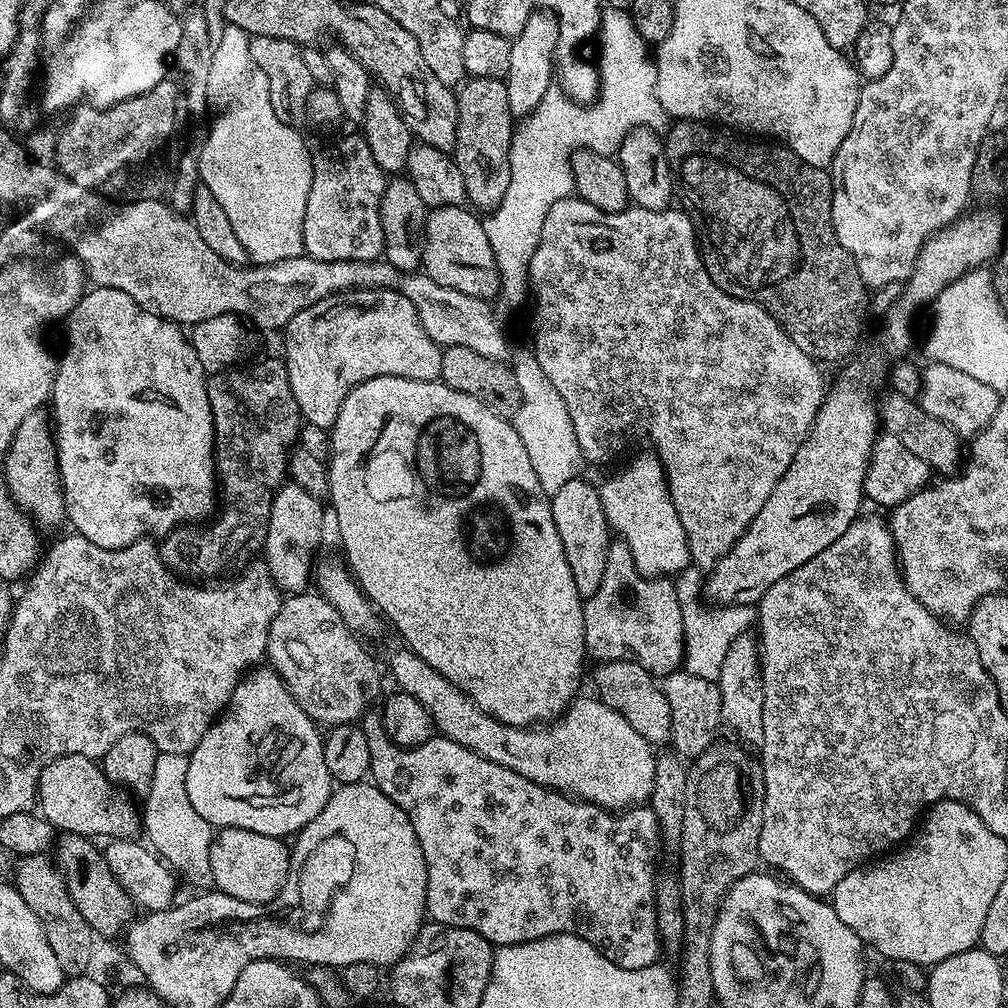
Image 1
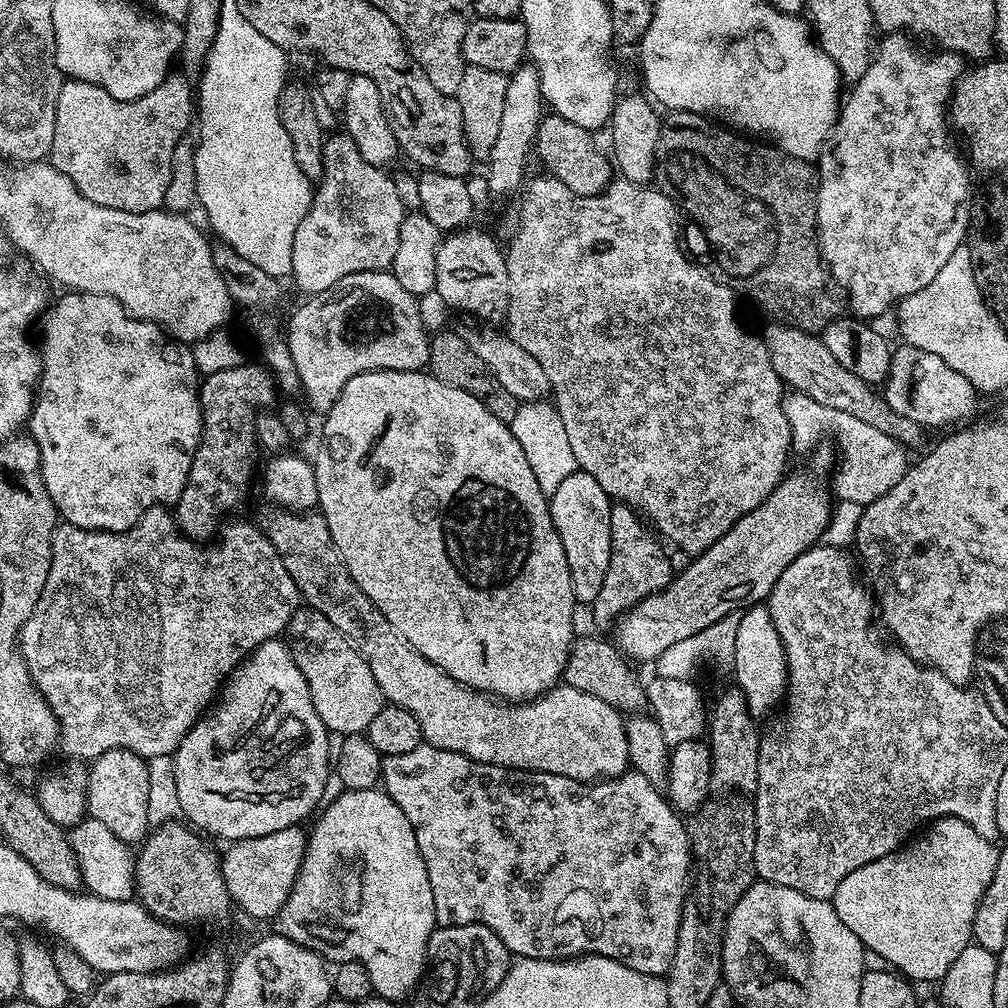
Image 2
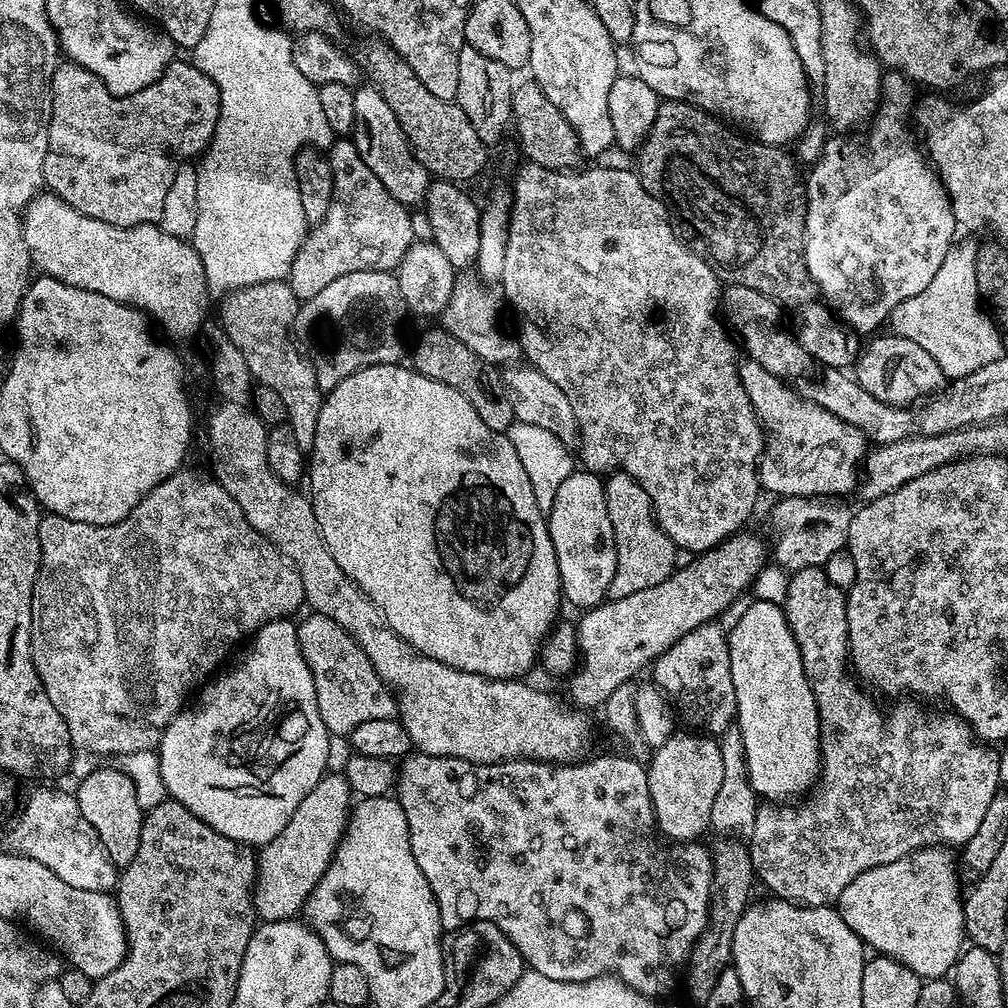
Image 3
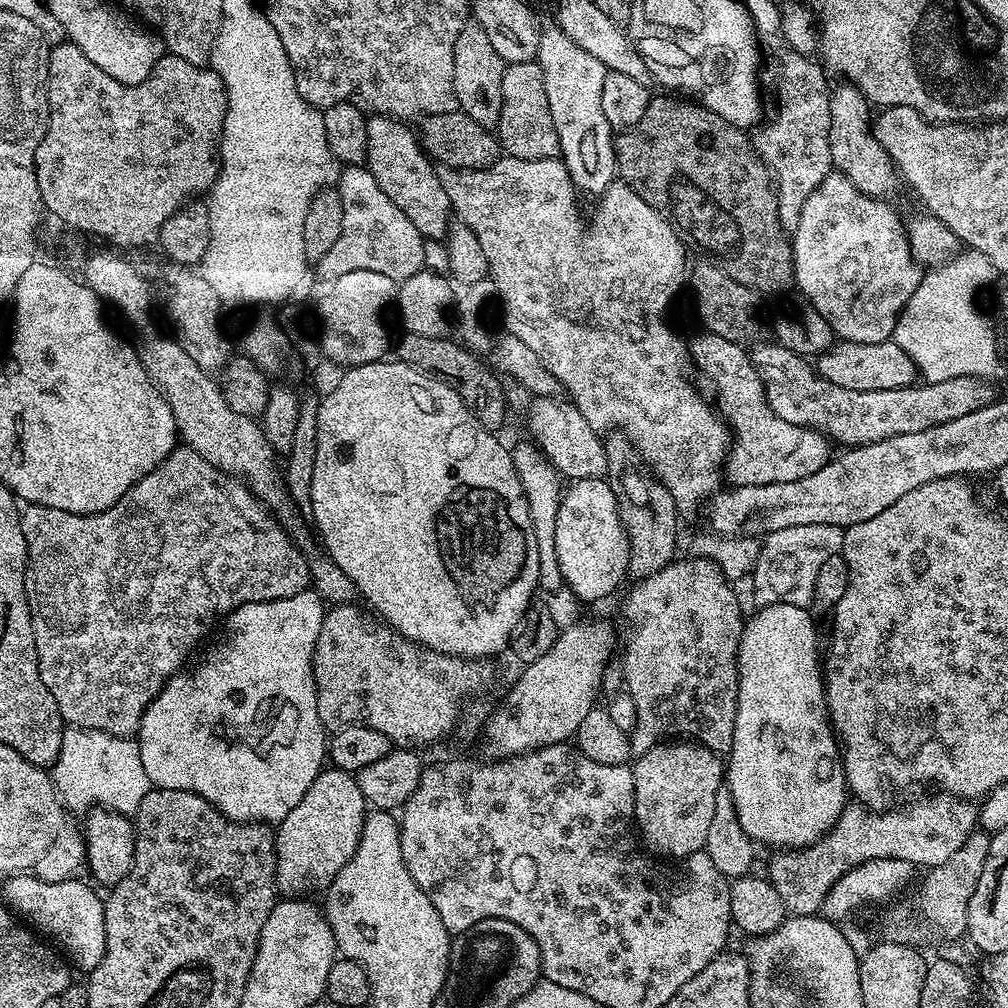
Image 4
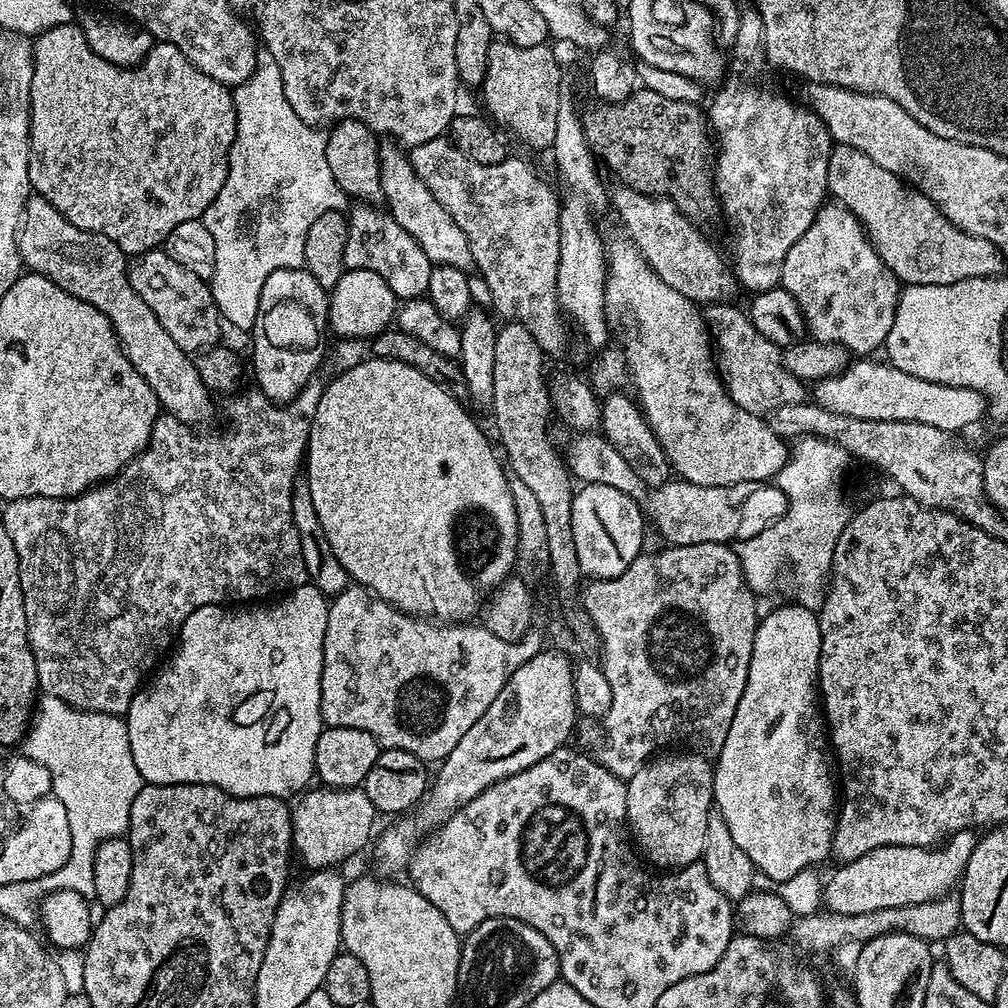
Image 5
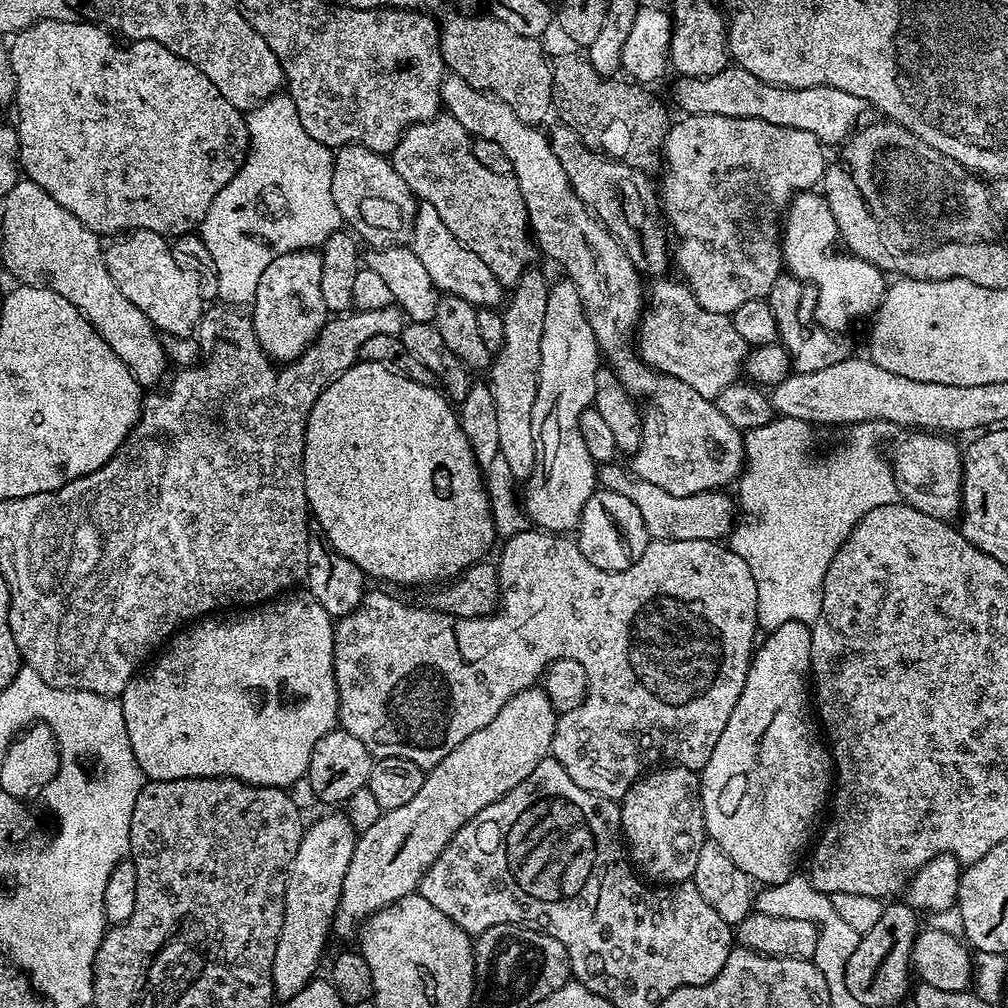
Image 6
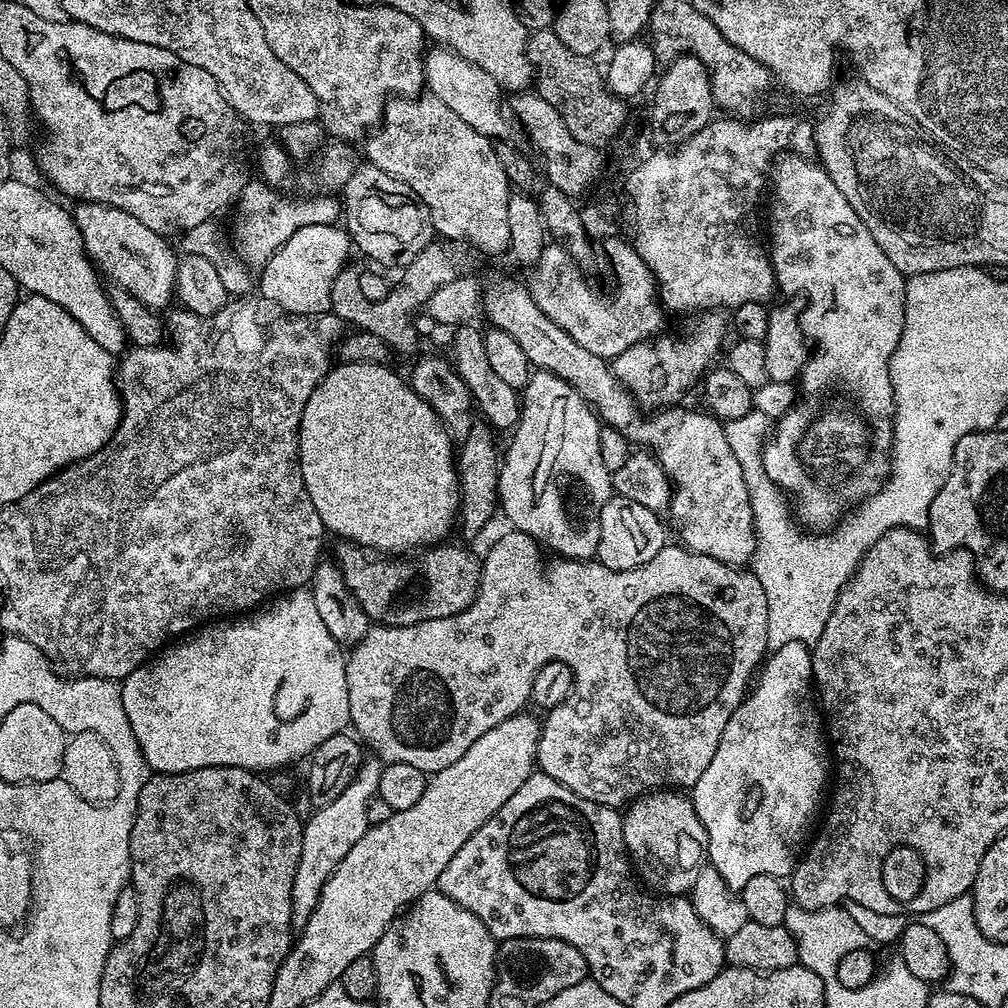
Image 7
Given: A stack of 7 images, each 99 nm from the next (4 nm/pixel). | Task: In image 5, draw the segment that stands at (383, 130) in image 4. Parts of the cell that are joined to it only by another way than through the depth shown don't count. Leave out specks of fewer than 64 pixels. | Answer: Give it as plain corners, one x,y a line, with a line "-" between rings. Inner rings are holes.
384,142
380,146
380,193
383,203
388,203
387,211
406,230
414,242
421,247
429,262
435,266
456,267
468,270
473,267
470,246
466,242
466,234
454,218
444,208
434,194
430,194
430,186
418,178
409,153
395,142

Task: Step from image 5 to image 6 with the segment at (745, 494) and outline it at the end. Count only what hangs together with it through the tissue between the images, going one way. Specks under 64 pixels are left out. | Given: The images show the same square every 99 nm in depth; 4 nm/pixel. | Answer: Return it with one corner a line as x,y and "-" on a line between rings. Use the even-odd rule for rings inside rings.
619,463
601,464
598,468
598,484
601,489
609,492
617,492
626,498
630,498
630,502
634,502
634,506
638,506
638,510
642,514
642,522
646,522
646,530
649,537
654,540
681,540
682,542
690,542
691,540
714,540
723,541
725,537
731,533
734,525
738,520
738,504
735,499
732,500
724,490
715,492
699,492
693,496
675,496
674,494
666,494
666,490
662,490
662,486
658,486
654,482
646,482
642,478
633,475
627,467
619,468

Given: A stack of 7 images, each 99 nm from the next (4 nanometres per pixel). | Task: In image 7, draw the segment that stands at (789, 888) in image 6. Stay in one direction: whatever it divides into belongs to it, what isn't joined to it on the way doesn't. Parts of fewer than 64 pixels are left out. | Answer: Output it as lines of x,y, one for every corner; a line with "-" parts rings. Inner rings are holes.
792,906
785,914
783,927
787,928
796,940
797,961
804,967
814,970
814,974
818,974
818,978
822,978
824,1000
832,1000
832,992
845,992
848,988
842,986
842,982
838,982
838,962
842,962
842,958
846,954
850,954
850,950
868,948
870,941
865,931
854,922
854,919
850,918
844,907
806,910
-
804,932
808,932
808,936
812,936
812,940
804,942
-
820,968
824,968
824,972
820,972

